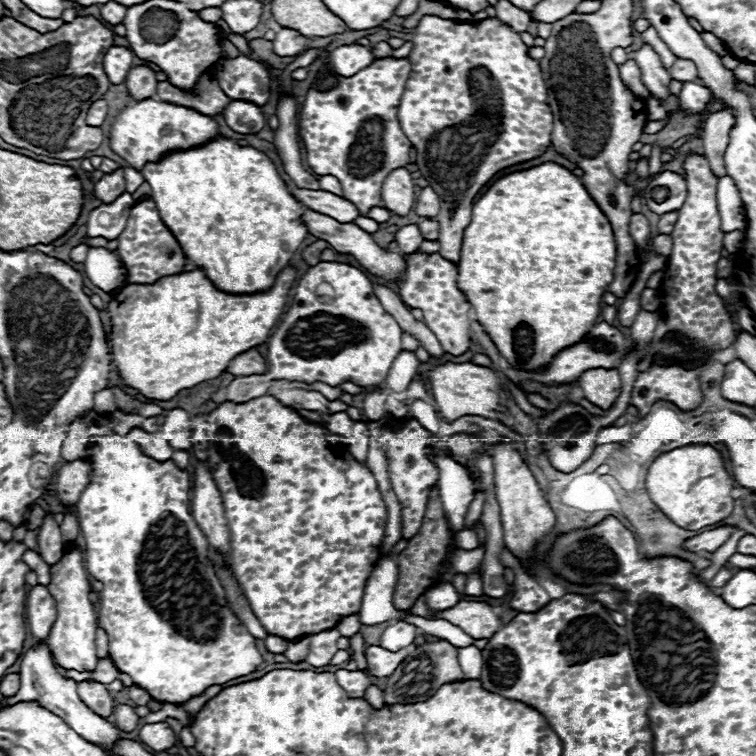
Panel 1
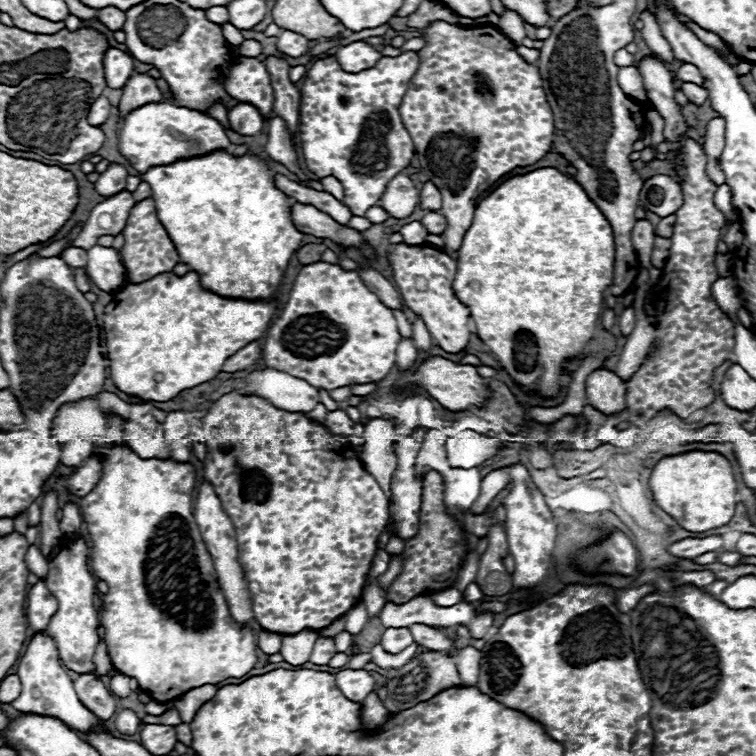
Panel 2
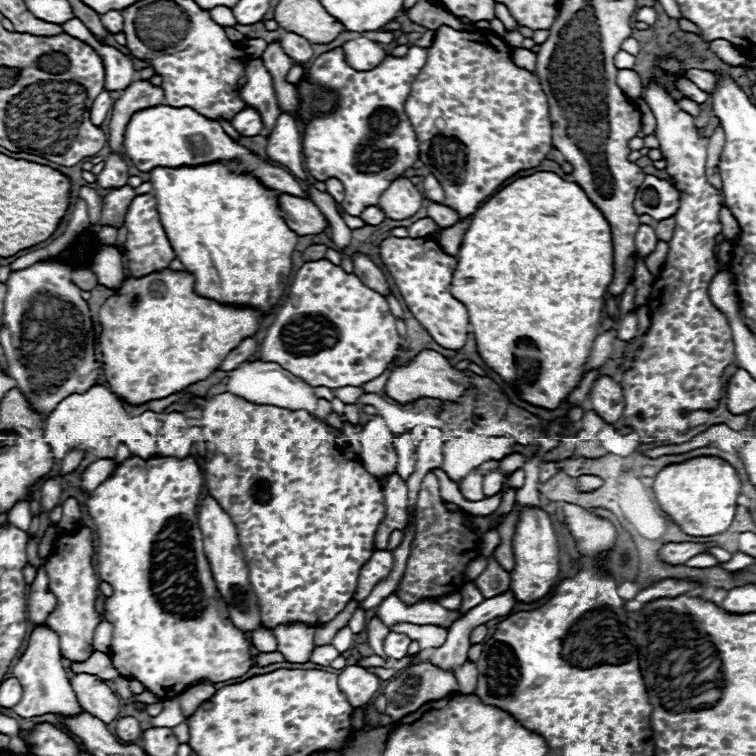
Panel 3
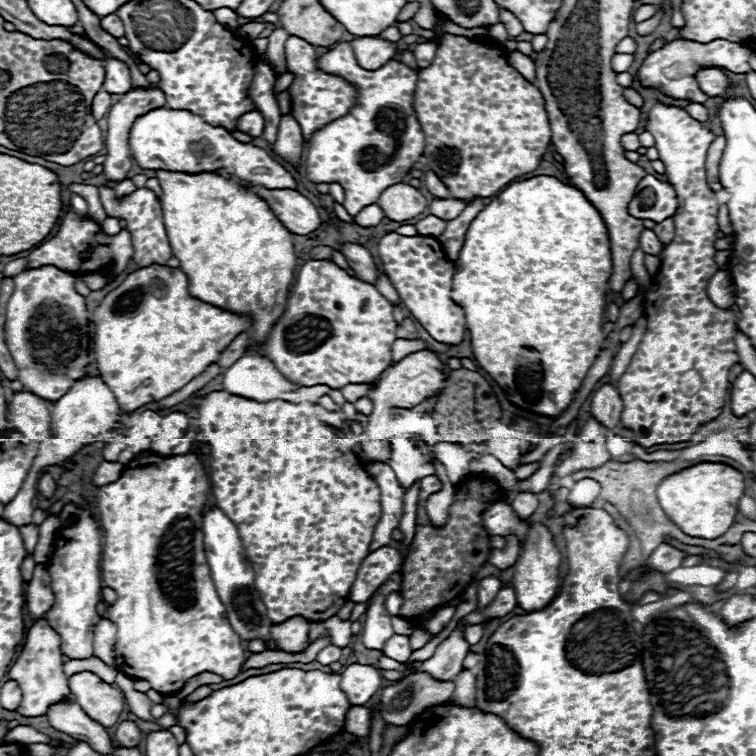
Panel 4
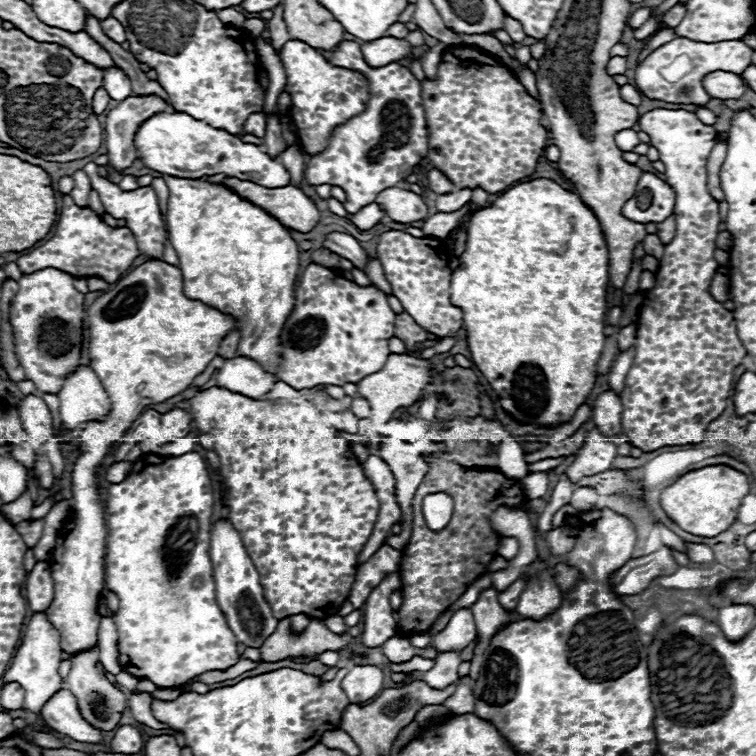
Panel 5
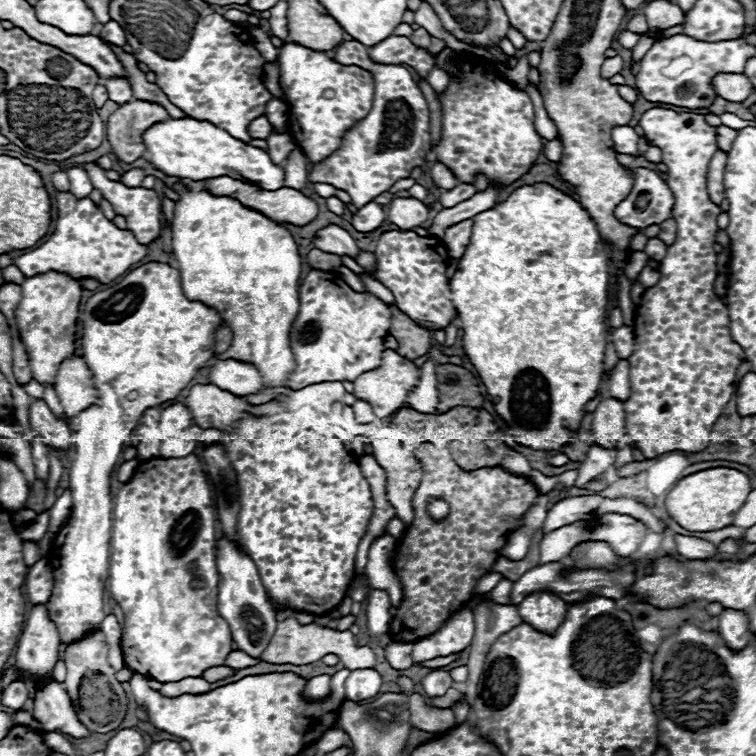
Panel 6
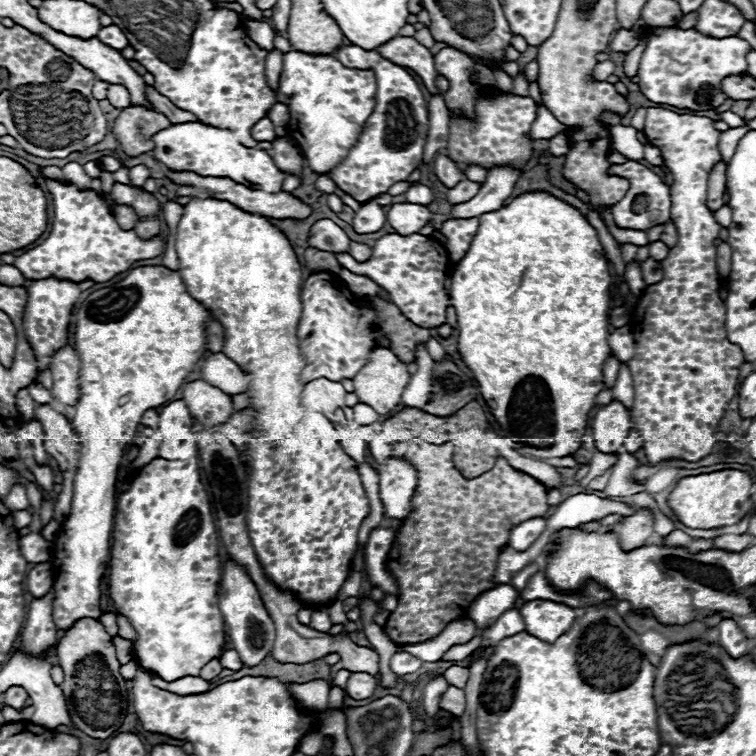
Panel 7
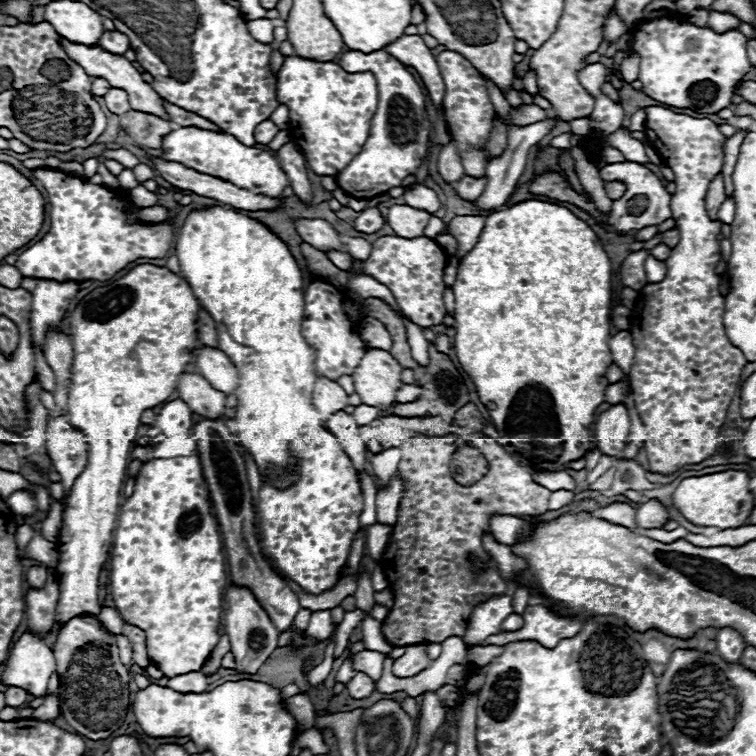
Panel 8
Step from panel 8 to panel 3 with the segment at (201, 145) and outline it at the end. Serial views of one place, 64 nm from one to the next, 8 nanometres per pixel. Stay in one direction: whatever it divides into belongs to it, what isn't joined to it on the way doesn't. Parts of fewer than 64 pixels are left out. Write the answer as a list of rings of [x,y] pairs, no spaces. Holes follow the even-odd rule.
[[[152,106],[148,110],[136,112],[126,126],[124,152],[134,162],[134,166],[138,166],[138,170],[142,172],[150,172],[158,166],[180,168],[180,166],[202,166],[202,164],[212,164],[212,162],[238,162],[242,172],[252,174],[256,180],[260,180],[268,188],[304,198],[304,190],[286,168],[274,166],[272,162],[240,146],[222,130],[220,122],[212,122],[196,114],[196,110],[192,108]]]

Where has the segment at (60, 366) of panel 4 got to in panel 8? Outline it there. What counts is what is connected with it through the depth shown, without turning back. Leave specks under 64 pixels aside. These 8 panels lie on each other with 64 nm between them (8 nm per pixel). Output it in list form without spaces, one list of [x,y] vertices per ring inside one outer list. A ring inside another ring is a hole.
[[[38,280],[36,290],[32,292],[32,310],[30,310],[30,332],[34,344],[44,346],[44,334],[50,324],[60,326],[64,312],[78,292],[76,282],[56,282],[56,280]]]

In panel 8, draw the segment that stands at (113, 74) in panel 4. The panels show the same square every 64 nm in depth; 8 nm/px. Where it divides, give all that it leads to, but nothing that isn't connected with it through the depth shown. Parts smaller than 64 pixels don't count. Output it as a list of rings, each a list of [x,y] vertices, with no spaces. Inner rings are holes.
[[[110,88],[108,94],[104,94],[104,102],[108,106],[108,110],[112,114],[126,114],[130,110],[130,104],[128,104],[128,94],[120,88]]]

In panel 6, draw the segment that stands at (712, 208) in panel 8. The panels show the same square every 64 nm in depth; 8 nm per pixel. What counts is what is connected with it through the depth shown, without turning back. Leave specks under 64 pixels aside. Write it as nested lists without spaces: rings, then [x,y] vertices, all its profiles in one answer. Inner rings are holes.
[[[718,150],[712,158],[712,162],[708,164],[708,196],[710,200],[720,206],[724,196],[724,166],[726,166],[726,154],[722,150]]]

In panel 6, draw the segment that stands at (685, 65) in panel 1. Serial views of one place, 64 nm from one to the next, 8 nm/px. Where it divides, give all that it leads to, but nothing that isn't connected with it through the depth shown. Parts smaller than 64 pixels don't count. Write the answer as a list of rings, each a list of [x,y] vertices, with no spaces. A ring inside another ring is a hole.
[[[718,74],[714,78],[714,90],[720,98],[730,102],[742,102],[754,90],[752,82],[744,74]]]

